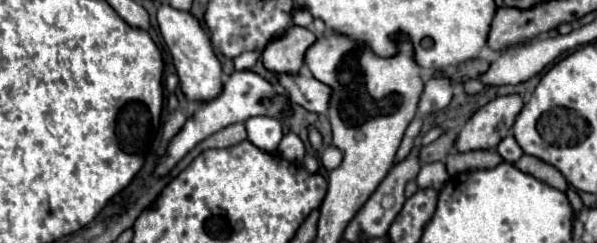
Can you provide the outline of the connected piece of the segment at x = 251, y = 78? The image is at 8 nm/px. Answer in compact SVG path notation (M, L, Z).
M235 71L223 83L223 93L217 99L203 103L199 107L199 111L189 117L185 127L173 137L173 141L167 147L167 155L161 157L159 165L155 167L155 175L169 173L199 141L207 139L209 135L217 133L219 129L223 129L223 127L227 127L231 123L237 123L237 121L247 121L249 117L255 117L255 115L269 115L269 117L275 117L275 119L289 117L291 115L289 101L285 97L285 93L281 93L275 85L271 85L269 81L259 77L257 73L253 73L253 71Z

